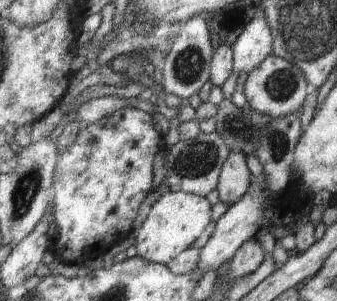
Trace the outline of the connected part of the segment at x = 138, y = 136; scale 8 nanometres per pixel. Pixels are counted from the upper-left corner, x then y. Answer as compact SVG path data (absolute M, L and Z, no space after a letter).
M131 106L116 109L78 130L74 143L57 157L53 172L49 209L58 230L56 249L52 251L58 261L82 266L84 261L102 255L110 245L120 243L128 236L140 202L152 185L154 155L161 150L164 150L163 138L152 126L152 115Z

